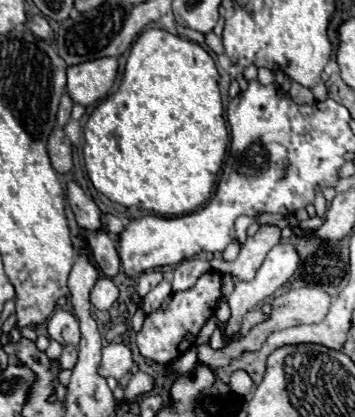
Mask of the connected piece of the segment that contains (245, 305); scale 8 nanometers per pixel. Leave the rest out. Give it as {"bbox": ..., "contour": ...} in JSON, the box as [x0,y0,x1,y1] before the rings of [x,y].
{"bbox":[210,243,298,349],"contour":[[[280,243],[280,245],[276,245],[276,247],[266,255],[264,263],[260,265],[260,269],[258,269],[258,273],[256,273],[256,277],[254,277],[252,281],[238,281],[238,283],[234,285],[234,291],[232,291],[232,295],[228,297],[228,305],[230,305],[232,315],[230,315],[230,319],[228,319],[224,331],[222,331],[220,325],[216,325],[216,329],[214,329],[212,337],[210,337],[210,347],[212,347],[212,349],[222,349],[224,343],[226,343],[226,339],[234,337],[234,335],[240,331],[242,317],[244,317],[250,309],[254,309],[256,305],[260,305],[264,299],[268,299],[278,287],[282,287],[282,285],[294,275],[296,267],[298,267],[298,253],[296,253],[294,245],[290,245],[290,243]]]}

